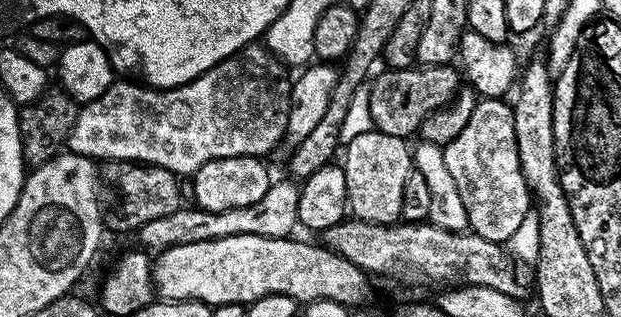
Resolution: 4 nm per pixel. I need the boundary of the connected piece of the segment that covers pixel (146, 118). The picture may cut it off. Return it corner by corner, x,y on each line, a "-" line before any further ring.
253,44
245,46
240,53
233,54
202,76
181,86
171,86
168,90
141,84
139,81
113,81
112,86
106,88
98,100
80,106
80,114
66,143
67,149
93,160
161,166
178,176
195,175
202,164
215,158
265,156
288,133
290,78
288,82
284,70
285,63
275,54
263,45

